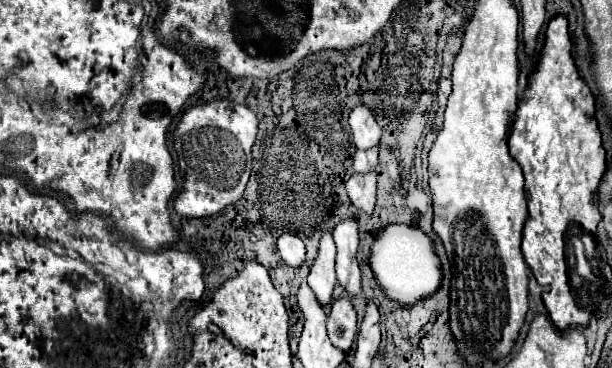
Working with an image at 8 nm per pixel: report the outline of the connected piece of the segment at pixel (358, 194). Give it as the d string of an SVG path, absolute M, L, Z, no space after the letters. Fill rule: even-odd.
M376 172L352 174L346 182L346 192L356 208L372 214L376 202Z

